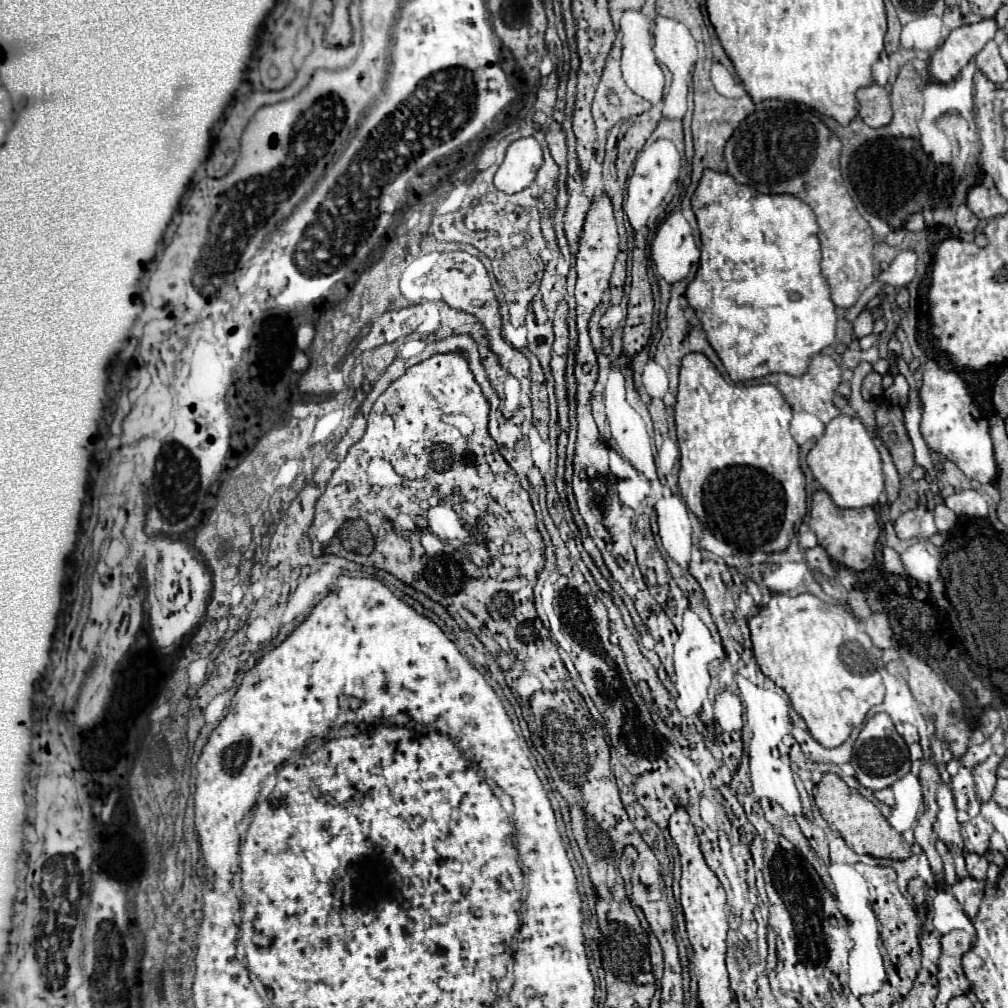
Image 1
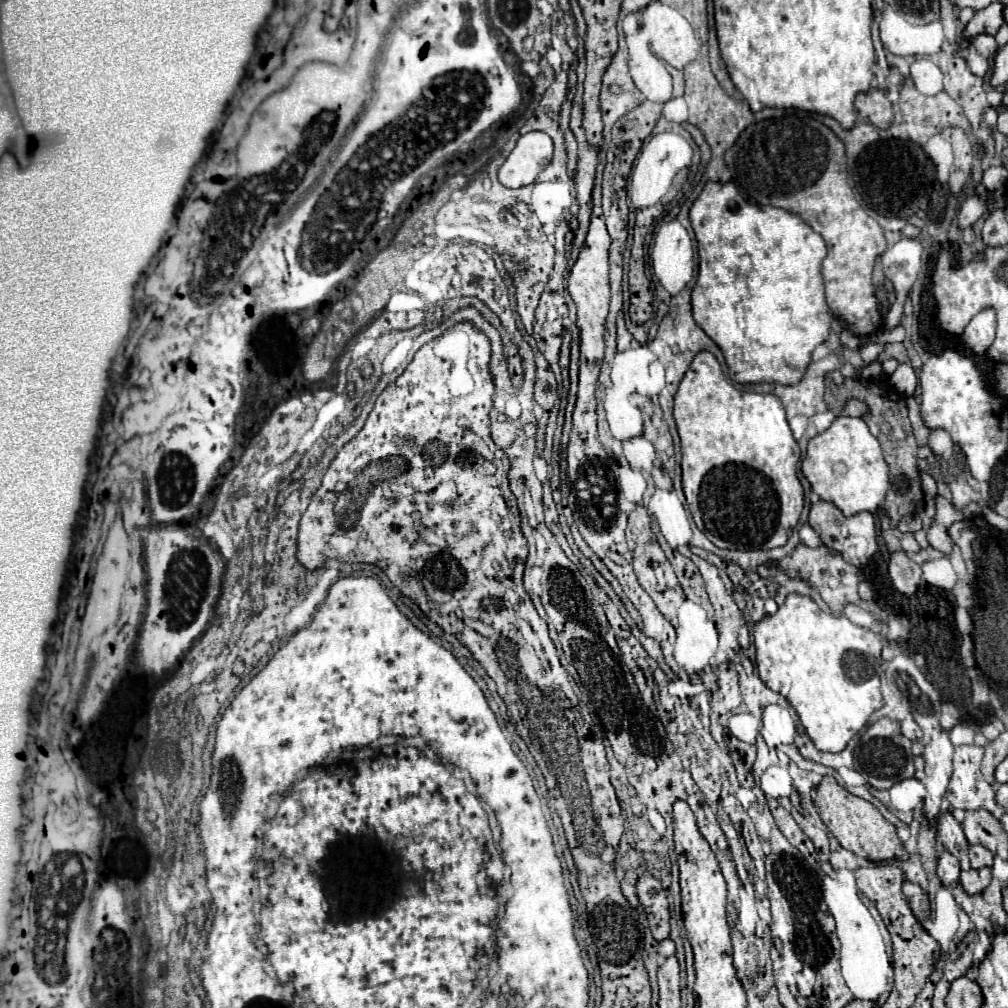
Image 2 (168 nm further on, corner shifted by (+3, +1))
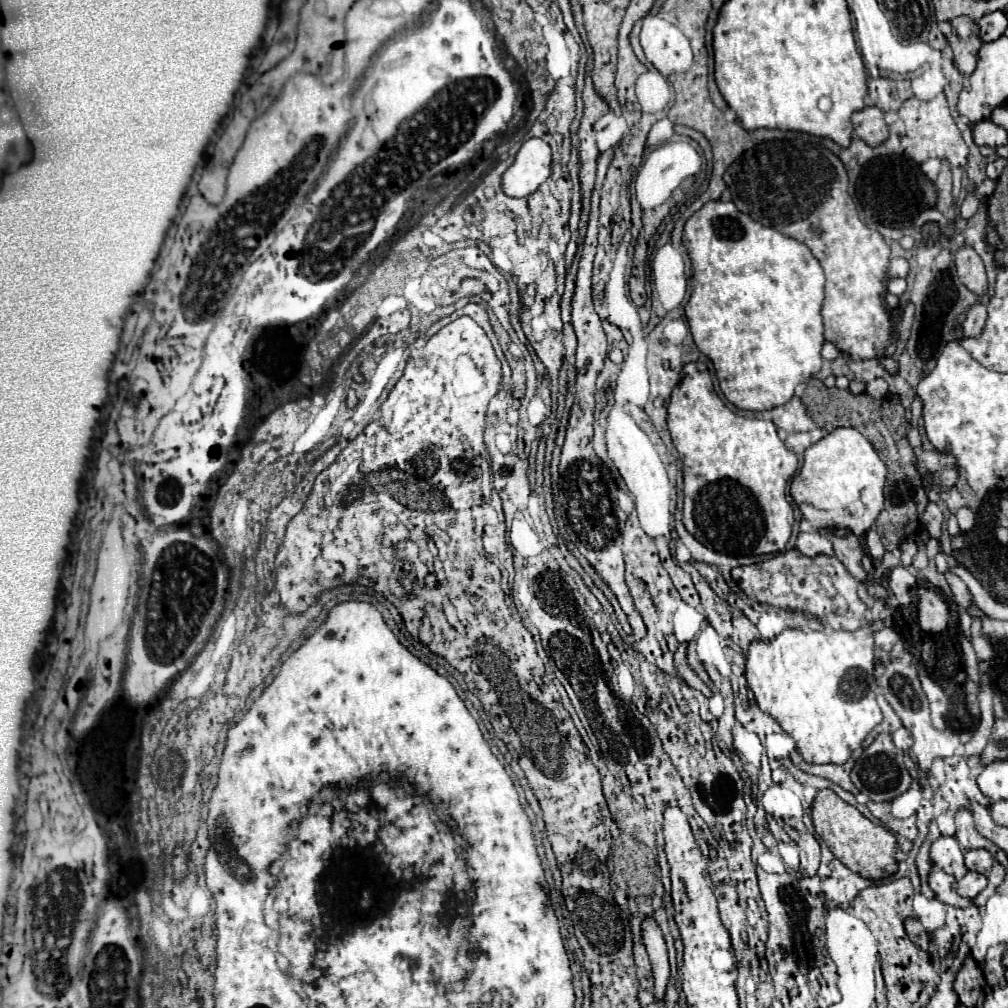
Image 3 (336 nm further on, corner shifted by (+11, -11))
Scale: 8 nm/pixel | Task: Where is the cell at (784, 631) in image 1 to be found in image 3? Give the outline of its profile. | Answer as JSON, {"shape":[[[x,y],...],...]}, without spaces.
{"shape":[[[868,626],[856,632],[802,632],[798,628],[786,628],[774,640],[754,640],[750,644],[746,656],[748,686],[752,686],[758,706],[776,718],[796,740],[796,748],[808,764],[844,764],[850,754],[860,748],[868,732],[882,722],[882,712],[876,704],[876,664],[872,648],[874,638]]]}

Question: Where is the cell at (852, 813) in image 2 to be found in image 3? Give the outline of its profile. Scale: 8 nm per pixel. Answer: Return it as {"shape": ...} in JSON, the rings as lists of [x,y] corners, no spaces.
{"shape":[[[820,790],[816,794],[812,804],[812,822],[814,822],[816,834],[826,842],[830,852],[852,872],[870,880],[888,878],[896,874],[898,870],[898,862],[894,858],[898,848],[896,836],[888,828],[880,824],[872,824],[854,806],[838,798],[832,790]]]}

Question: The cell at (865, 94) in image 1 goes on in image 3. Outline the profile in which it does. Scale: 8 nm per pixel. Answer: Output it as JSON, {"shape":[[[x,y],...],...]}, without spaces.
{"shape":[[[866,106],[852,114],[854,134],[862,138],[868,146],[878,146],[888,138],[888,126],[884,122],[884,112],[876,106]]]}

